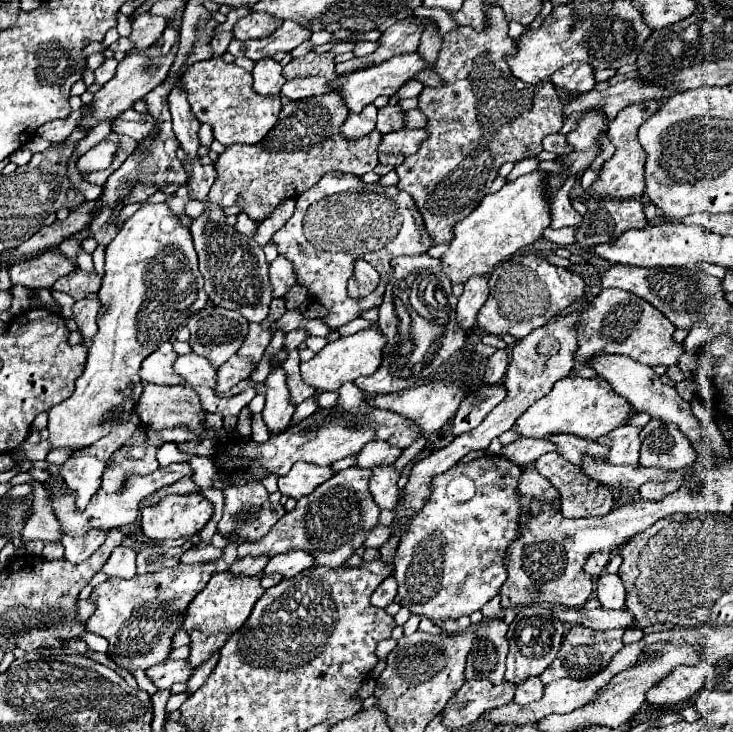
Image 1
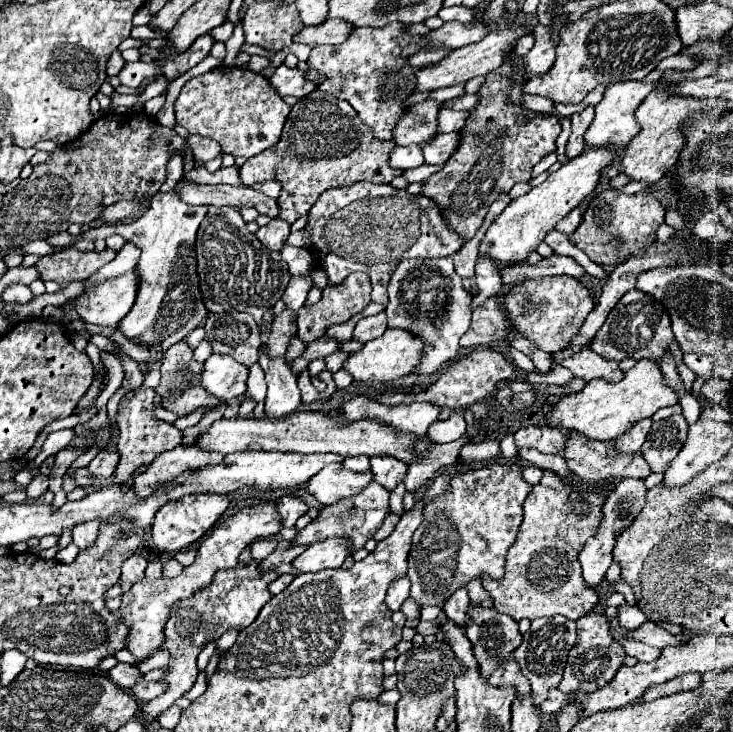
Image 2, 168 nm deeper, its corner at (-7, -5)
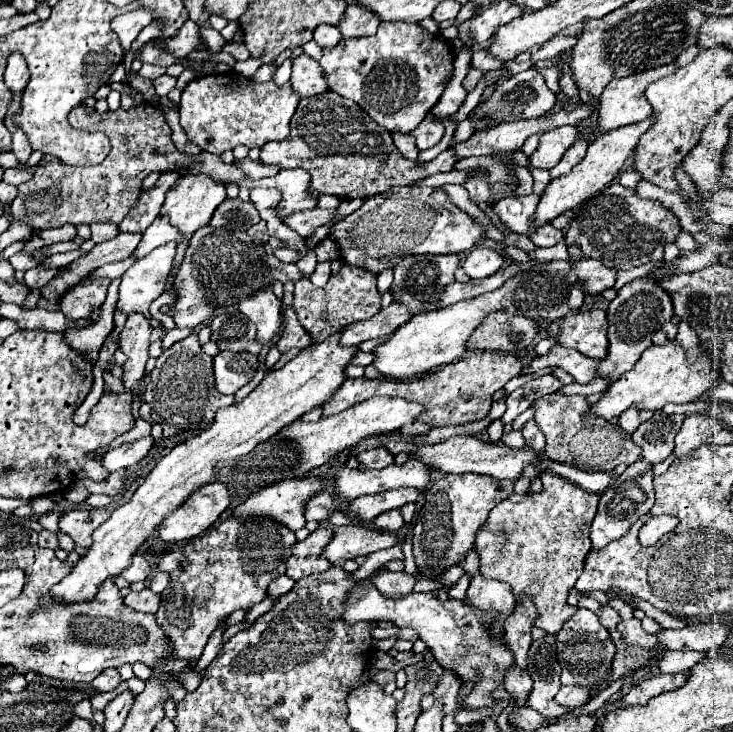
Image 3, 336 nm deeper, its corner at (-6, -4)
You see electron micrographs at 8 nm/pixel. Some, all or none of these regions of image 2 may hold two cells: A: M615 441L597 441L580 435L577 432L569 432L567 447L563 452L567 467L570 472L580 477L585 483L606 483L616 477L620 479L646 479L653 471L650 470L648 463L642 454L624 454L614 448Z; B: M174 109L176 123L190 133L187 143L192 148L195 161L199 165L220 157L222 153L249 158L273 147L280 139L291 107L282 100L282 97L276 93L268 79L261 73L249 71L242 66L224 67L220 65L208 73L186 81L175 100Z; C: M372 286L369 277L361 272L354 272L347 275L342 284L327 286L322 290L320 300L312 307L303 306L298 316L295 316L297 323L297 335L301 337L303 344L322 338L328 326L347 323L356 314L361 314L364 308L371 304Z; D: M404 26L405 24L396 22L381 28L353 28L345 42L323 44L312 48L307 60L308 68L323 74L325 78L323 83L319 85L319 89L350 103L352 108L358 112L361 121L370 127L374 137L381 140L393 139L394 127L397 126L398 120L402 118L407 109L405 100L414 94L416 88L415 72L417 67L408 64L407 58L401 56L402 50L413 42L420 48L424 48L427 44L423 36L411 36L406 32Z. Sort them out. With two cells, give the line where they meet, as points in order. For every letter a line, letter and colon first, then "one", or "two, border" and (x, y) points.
A: one
B: two, border (190, 134), (197, 133), (211, 137), (218, 144), (222, 152)
C: one
D: one

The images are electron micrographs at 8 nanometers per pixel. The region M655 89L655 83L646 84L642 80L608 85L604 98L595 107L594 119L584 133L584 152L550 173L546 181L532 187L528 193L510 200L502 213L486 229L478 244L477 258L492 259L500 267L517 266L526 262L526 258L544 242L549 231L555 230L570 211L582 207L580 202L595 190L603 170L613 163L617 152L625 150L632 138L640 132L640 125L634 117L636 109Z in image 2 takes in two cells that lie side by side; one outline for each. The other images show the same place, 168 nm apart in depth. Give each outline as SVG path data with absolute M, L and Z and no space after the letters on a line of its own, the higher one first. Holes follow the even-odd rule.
M642 80L623 81L622 83L608 85L607 89L605 89L606 92L604 92L604 98L595 107L594 119L584 133L585 146L595 149L625 150L632 138L640 132L640 125L638 125L634 117L636 109L649 93L655 89L655 83L646 84Z
M584 148L582 154L563 164L557 171L548 175L548 179L528 193L510 200L505 209L486 229L485 235L478 244L477 258L486 257L497 262L500 267L517 266L526 262L526 258L537 250L544 242L549 231L555 227L576 207L582 207L580 202L595 190L603 170L617 157L617 150L609 148Z

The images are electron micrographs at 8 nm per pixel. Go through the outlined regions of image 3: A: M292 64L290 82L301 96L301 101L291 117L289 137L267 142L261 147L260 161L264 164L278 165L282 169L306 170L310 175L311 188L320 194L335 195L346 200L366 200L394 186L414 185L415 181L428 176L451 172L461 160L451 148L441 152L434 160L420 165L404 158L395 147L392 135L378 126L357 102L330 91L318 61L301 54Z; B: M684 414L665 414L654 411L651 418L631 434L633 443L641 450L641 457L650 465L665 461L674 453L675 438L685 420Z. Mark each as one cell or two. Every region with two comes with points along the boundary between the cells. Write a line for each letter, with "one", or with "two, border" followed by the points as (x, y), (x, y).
A: two, border (329, 91), (315, 94), (301, 97)
B: one

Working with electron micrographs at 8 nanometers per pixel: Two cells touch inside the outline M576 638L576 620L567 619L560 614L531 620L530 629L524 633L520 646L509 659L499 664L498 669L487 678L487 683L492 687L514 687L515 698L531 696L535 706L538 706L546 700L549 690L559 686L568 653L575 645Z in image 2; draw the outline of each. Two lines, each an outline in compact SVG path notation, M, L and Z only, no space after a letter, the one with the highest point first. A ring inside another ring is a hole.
M560 614L531 620L530 629L524 633L522 643L513 651L513 655L520 666L522 675L525 675L529 682L535 706L546 700L549 690L559 686L565 671L568 653L575 645L576 638L576 620L567 619Z
M511 654L509 659L503 660L498 669L487 678L487 683L492 687L514 687L515 698L531 696L531 688L525 675L522 675L515 655Z

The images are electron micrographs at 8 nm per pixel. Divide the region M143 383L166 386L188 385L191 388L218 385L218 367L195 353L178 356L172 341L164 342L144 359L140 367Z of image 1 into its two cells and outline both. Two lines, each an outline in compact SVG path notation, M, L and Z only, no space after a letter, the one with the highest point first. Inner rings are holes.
M172 341L164 342L144 359L140 367L142 382L166 386L186 385L185 379L176 374L173 368L177 357Z
M195 353L178 356L173 368L191 388L207 386L214 389L218 385L218 367L204 356Z

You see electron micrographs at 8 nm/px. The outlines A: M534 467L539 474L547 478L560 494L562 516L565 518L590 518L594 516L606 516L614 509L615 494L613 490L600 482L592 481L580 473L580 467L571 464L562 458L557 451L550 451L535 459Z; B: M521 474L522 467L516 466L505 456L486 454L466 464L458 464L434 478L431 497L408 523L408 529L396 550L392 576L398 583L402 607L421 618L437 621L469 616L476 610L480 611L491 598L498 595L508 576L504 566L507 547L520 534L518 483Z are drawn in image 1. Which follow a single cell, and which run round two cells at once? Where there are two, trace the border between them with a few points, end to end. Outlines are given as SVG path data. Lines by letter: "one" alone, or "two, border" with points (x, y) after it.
A: one
B: one

